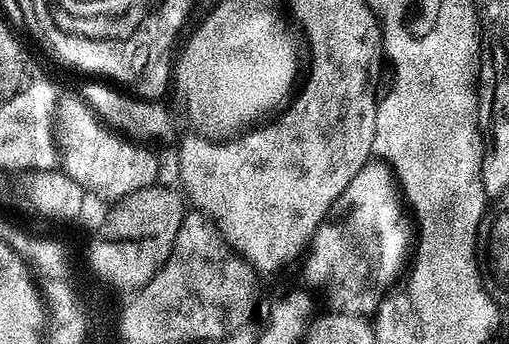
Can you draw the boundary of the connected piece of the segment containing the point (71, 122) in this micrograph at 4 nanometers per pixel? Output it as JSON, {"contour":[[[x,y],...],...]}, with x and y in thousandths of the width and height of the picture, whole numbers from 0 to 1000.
{"contour":[[[163,282],[134,285],[126,297],[126,404],[118,401],[114,436],[122,451],[122,491],[136,506],[175,567],[191,564],[196,576],[234,581],[250,564],[271,558],[289,541],[308,538],[306,448],[283,424],[265,424],[265,410],[238,395],[230,381],[202,363],[181,326],[179,308]]]}

